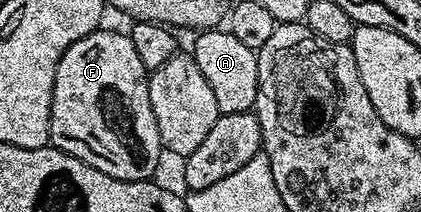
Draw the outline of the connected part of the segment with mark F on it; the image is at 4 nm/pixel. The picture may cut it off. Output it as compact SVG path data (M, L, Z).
M97 30L86 34L86 38L78 38L78 42L62 54L54 74L48 139L51 147L94 166L94 170L102 170L102 174L110 174L110 178L150 180L157 175L156 167L162 157L158 122L154 122L154 109L150 107L150 72L138 59L131 35L104 31Z

